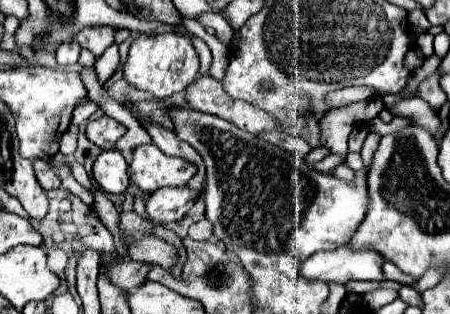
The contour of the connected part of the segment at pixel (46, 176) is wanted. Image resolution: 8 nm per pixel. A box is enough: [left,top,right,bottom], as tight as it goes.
[34,161,60,191]

